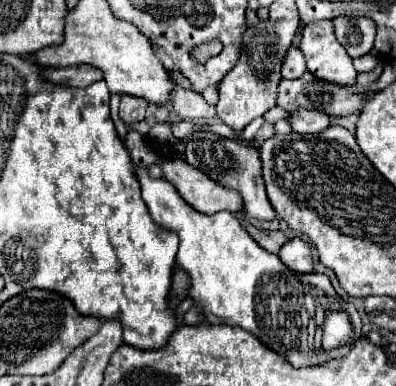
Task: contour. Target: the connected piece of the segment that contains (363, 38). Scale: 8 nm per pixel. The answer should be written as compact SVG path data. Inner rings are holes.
M336 17L334 33L338 43L348 51L350 57L360 57L372 51L376 37L376 23L368 17Z

